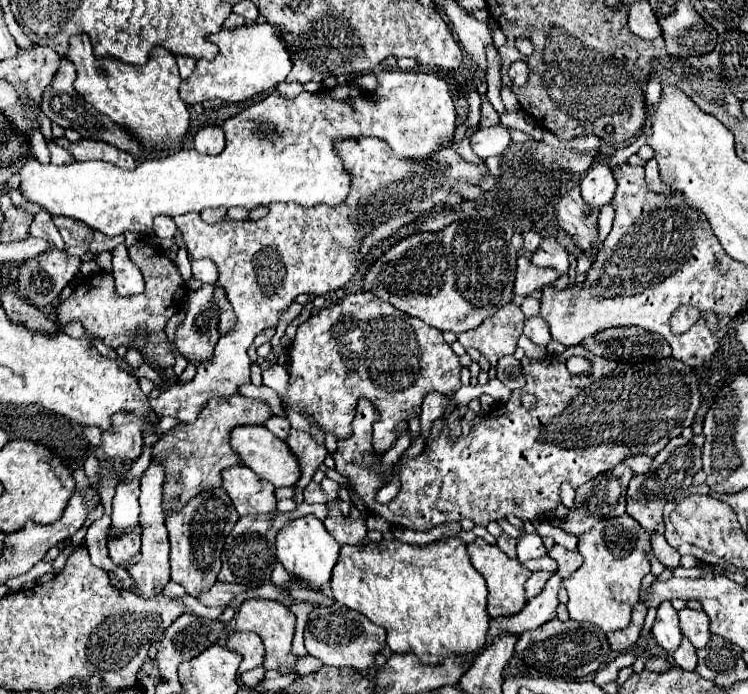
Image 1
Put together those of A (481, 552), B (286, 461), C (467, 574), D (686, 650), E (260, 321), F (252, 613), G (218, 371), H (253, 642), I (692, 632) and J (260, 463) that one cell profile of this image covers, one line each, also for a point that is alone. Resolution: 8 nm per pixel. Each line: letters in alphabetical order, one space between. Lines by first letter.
A
B J
C
D
E G
F
H
I

